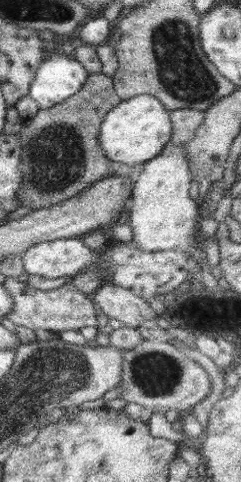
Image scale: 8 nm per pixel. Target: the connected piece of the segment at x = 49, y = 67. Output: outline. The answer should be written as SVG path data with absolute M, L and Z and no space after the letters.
M53 54L51 58L45 58L37 68L28 95L41 110L51 108L79 92L89 73L73 58Z

